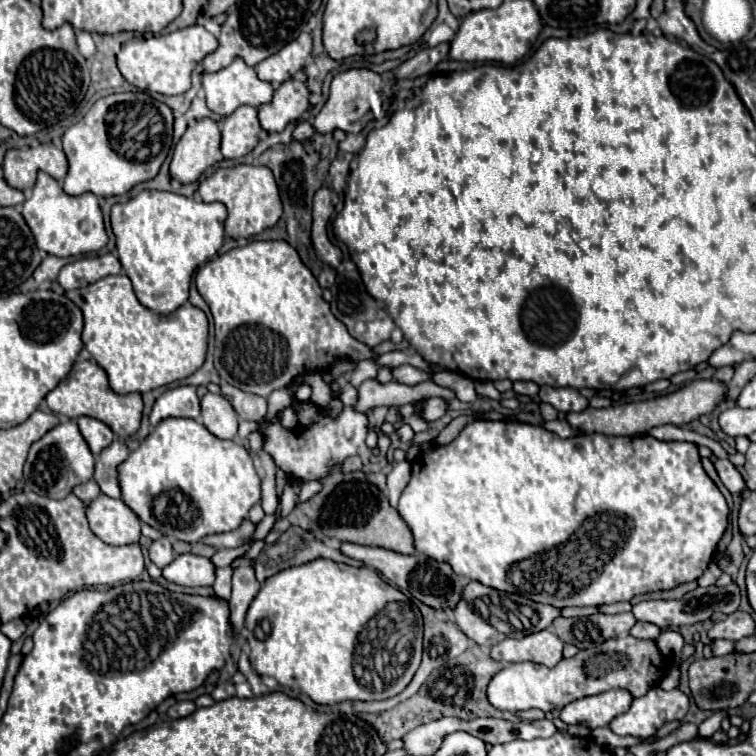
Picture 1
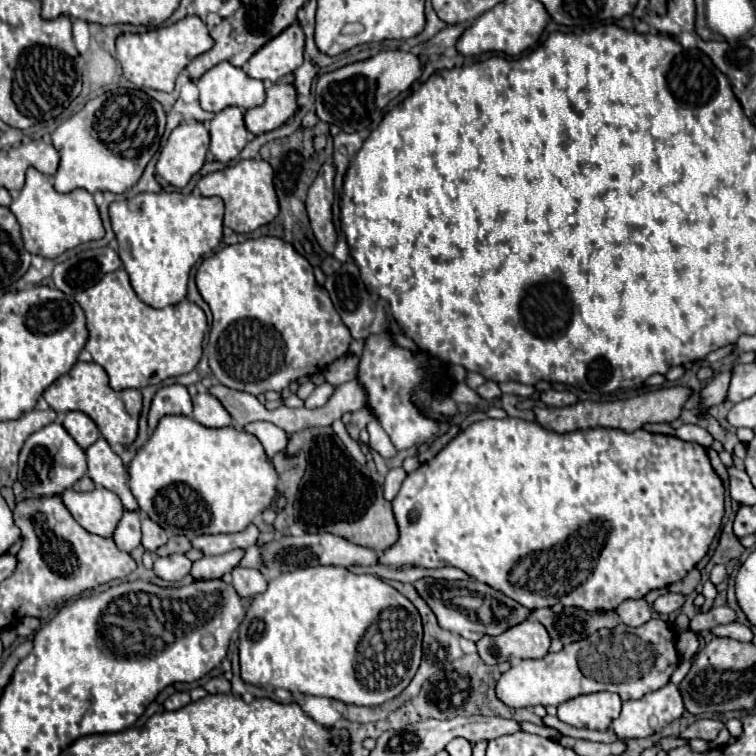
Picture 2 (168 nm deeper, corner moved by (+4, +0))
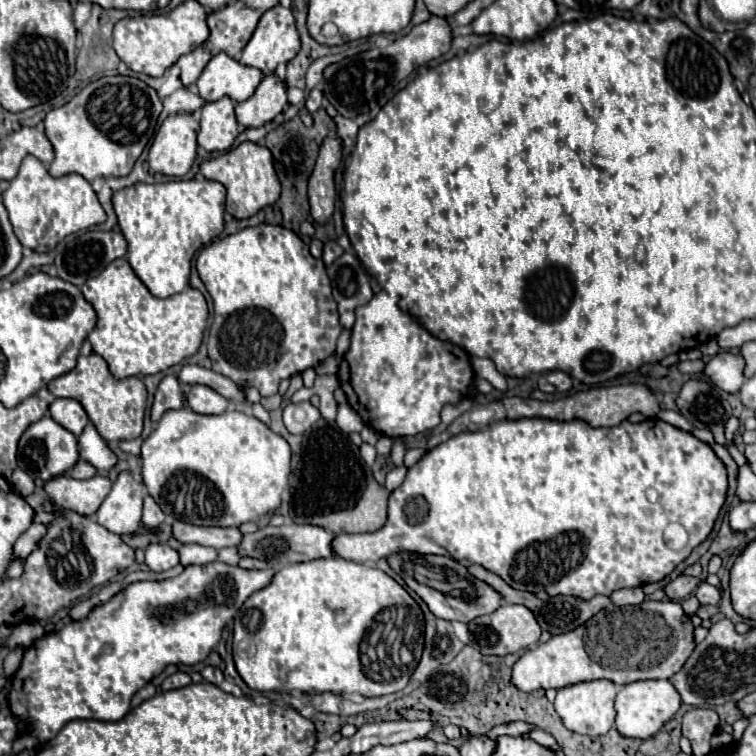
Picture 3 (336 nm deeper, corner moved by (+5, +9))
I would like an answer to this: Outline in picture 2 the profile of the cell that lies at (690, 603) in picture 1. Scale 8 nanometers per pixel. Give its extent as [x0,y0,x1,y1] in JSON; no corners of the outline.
[652,594,684,616]

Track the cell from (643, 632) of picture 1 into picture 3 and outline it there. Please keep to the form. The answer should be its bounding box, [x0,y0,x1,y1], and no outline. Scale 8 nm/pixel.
[609,589,643,607]

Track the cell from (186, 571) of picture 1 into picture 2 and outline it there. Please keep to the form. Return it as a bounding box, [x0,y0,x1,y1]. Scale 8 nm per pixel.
[154,554,192,582]

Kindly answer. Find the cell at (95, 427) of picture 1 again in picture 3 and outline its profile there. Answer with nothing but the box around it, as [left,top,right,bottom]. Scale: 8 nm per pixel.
[49,399,89,435]

